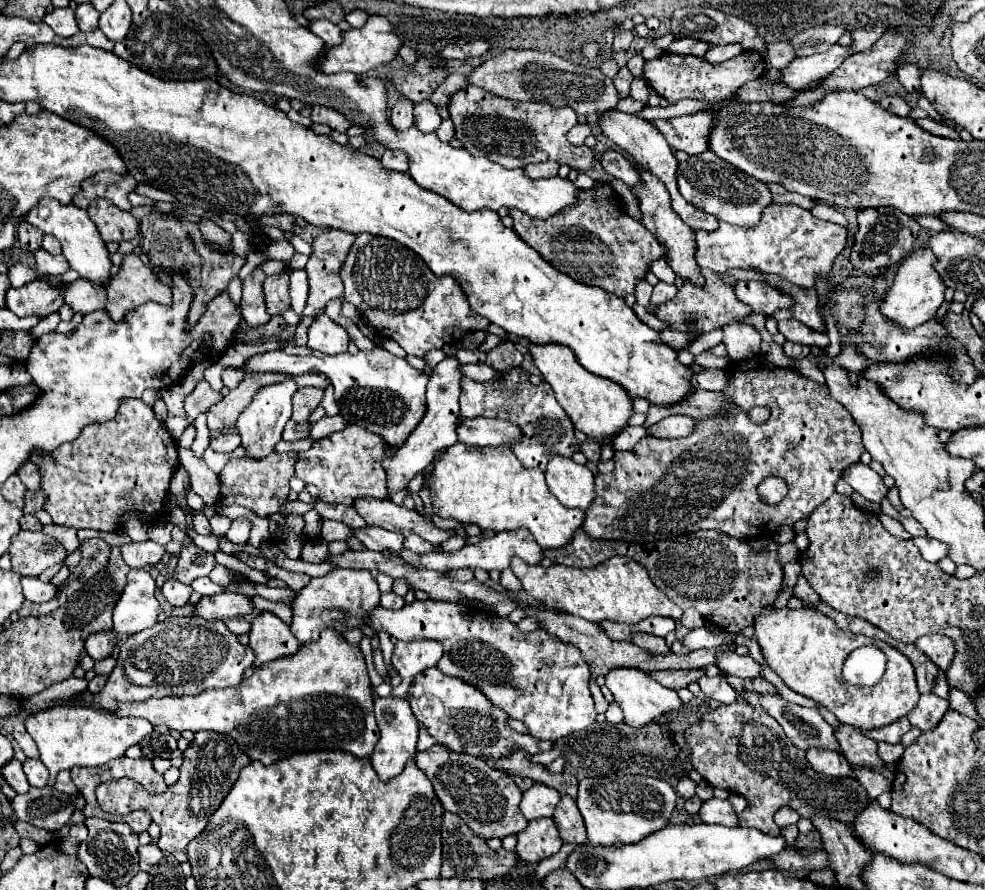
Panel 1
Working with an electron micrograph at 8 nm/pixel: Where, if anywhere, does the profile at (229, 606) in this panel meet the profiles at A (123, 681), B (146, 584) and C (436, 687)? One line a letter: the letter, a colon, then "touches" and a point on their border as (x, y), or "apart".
A: touches (207, 618)
B: apart
C: apart

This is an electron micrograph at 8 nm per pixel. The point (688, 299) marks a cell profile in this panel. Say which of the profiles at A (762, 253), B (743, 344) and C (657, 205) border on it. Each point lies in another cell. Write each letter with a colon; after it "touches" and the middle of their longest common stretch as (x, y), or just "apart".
A: touches (711, 269)
B: touches (733, 322)
C: touches (694, 282)

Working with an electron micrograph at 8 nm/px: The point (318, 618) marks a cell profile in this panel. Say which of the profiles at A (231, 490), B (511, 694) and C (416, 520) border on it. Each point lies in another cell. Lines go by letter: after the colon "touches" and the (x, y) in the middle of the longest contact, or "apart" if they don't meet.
A: apart
B: touches (370, 612)
C: apart

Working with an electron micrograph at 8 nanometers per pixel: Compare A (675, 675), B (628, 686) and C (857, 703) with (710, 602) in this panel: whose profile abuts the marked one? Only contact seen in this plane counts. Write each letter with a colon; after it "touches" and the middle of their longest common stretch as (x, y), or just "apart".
A: apart
B: apart
C: touches (759, 612)

